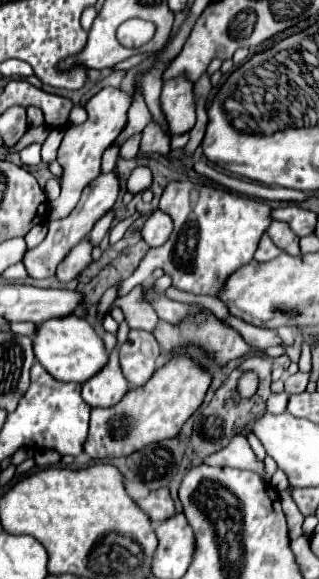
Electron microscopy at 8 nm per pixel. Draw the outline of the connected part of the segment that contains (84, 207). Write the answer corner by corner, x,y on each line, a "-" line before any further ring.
107,173
107,175
99,175
97,179
91,181
91,185
87,185
83,189
83,195
77,203
77,207
71,211
69,217
61,219
61,221
49,221
49,233
45,237
45,241
41,245
37,245
35,249
25,253
25,267
29,271
29,275
33,279
47,279
55,275
57,265
67,257
67,253
81,243
89,231
93,229
93,225
107,213
113,209
115,201
117,201
117,193
119,193
119,181
115,177
115,173

